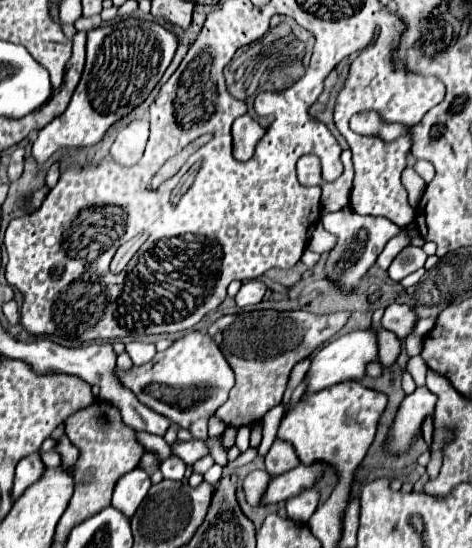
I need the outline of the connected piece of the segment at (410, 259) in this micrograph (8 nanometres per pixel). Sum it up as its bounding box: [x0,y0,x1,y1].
[387,245,427,281]

